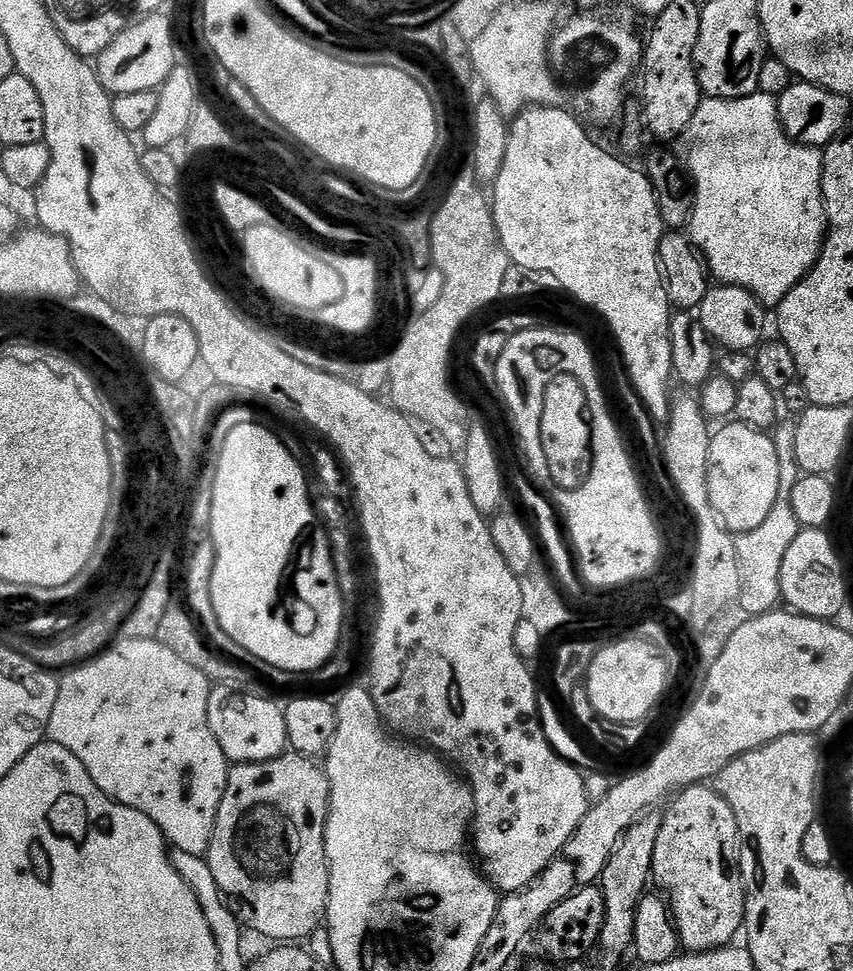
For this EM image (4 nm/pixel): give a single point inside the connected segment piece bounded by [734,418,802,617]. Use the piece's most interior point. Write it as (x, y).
(760, 552)

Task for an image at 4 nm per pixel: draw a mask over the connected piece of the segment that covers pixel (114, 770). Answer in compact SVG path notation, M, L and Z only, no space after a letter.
M117 639L99 656L65 671L63 676L64 681L61 682L60 688L55 689L54 714L50 714L47 739L58 746L66 746L66 750L70 750L70 754L74 754L74 758L78 758L78 762L82 762L82 766L86 766L86 774L90 774L90 778L94 778L94 786L98 786L98 790L102 790L102 794L106 794L122 806L130 806L134 810L146 814L146 818L150 818L150 822L154 822L154 826L158 826L158 830L162 830L165 840L175 851L207 857L210 838L214 834L214 822L218 818L218 806L222 802L222 794L226 790L230 767L230 761L226 758L222 746L218 746L218 738L214 738L214 730L210 730L208 703L213 690L210 681L201 672L194 670L194 666L190 666L190 662L182 662L182 658L178 658L178 654L174 654L174 650L166 650L166 646L162 646L156 639Z

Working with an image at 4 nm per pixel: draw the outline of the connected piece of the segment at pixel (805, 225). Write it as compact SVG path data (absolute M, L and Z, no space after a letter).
M761 91L737 100L701 99L698 110L694 110L694 118L690 118L690 126L686 126L682 137L682 143L684 143L682 163L694 189L692 218L686 225L687 235L703 257L707 271L713 281L738 286L742 290L746 290L768 310L775 309L776 305L782 302L782 298L786 298L786 294L790 294L790 290L794 290L794 286L798 286L798 282L802 282L804 275L815 266L820 257L820 252L824 248L824 237L828 231L828 216L824 212L824 195L822 194L824 153L818 148L796 144L784 133L776 102L777 97Z

